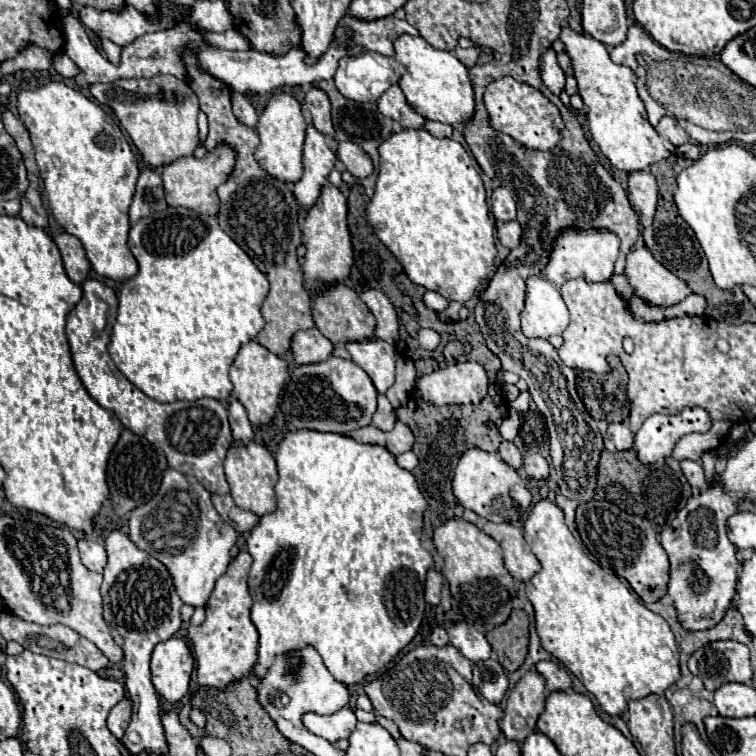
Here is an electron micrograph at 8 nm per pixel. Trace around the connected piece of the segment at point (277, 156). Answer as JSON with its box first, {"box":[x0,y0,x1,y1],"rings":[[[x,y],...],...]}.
{"box":[254,94,306,184],"rings":[[[290,94],[274,96],[258,120],[258,136],[260,144],[254,150],[254,158],[258,164],[276,180],[294,184],[302,178],[302,144],[304,144],[304,130],[306,120],[302,116],[300,104]]]}

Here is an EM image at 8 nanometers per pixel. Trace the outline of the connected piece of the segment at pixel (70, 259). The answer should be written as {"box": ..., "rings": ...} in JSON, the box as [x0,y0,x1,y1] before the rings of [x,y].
{"box":[54,232,90,284],"rings":[[[60,232],[54,238],[60,254],[62,254],[62,262],[66,268],[66,274],[72,282],[80,284],[86,280],[86,276],[90,274],[90,262],[84,254],[84,248],[80,244],[80,240],[68,232]]]}

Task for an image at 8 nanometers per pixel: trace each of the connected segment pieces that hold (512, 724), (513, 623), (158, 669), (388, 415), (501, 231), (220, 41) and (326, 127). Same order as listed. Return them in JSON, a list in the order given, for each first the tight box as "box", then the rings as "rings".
[{"box":[498,670,544,742],"rings":[[[534,670],[524,674],[512,688],[506,700],[504,716],[498,720],[500,732],[506,740],[524,742],[526,736],[536,730],[536,720],[544,710],[542,688],[544,680]]]},{"box":[486,610,528,672],"rings":[[[512,610],[510,618],[488,630],[486,636],[498,662],[508,672],[518,670],[528,654],[528,614],[524,610]]]},{"box":[150,636,194,702],"rings":[[[172,636],[156,644],[150,668],[152,684],[164,700],[178,702],[188,694],[194,658],[182,638]]]},{"box":[374,396,396,430],"rings":[[[378,396],[378,410],[374,414],[374,426],[378,426],[380,430],[392,430],[396,424],[396,412],[392,408],[392,404],[388,402],[386,396]]]},{"box":[498,222,522,248],"rings":[[[500,222],[498,224],[498,240],[506,248],[516,248],[522,240],[522,228],[518,222]]]},{"box":[202,30,250,50],"rings":[[[226,30],[222,34],[216,32],[202,32],[204,40],[218,46],[218,48],[226,48],[226,50],[248,50],[250,42],[238,32],[238,30]]]},{"box":[304,86,334,134],"rings":[[[314,86],[310,88],[310,92],[306,94],[304,98],[304,104],[306,108],[310,110],[312,114],[312,124],[322,132],[322,134],[334,134],[334,128],[332,128],[332,116],[330,116],[330,98],[328,94]]]}]

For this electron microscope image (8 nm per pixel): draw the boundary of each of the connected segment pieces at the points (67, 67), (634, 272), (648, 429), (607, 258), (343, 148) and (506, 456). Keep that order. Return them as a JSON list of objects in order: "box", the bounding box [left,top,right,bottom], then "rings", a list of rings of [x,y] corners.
[{"box":[52,52,78,78],"rings":[[[62,52],[62,56],[56,56],[56,58],[54,58],[52,66],[54,66],[54,70],[56,70],[58,74],[62,74],[62,76],[66,76],[66,78],[74,78],[74,74],[78,72],[78,70],[74,68],[74,62],[72,62],[64,52]]]},{"box":[624,248,692,306],"rings":[[[634,248],[626,256],[624,274],[634,294],[650,306],[674,306],[692,294],[686,282],[654,260],[648,248]]]},{"box":[634,408,710,464],"rings":[[[686,408],[680,414],[652,414],[636,432],[634,448],[642,464],[654,464],[672,454],[676,442],[690,432],[710,430],[710,416],[704,408]]]},{"box":[546,232,620,286],"rings":[[[562,232],[546,266],[546,280],[562,286],[568,280],[584,278],[586,282],[606,282],[614,274],[620,240],[612,232]]]},{"box":[336,142,374,178],"rings":[[[342,142],[342,144],[338,144],[338,152],[336,154],[344,162],[344,166],[348,168],[348,172],[352,176],[356,176],[356,178],[366,178],[366,176],[370,176],[374,172],[370,156],[358,144]]]},{"box":[500,442,524,470],"rings":[[[502,442],[500,444],[500,456],[502,456],[502,460],[508,464],[508,466],[512,466],[514,470],[518,470],[522,464],[524,464],[524,460],[522,460],[522,452],[512,444],[512,442]]]}]

